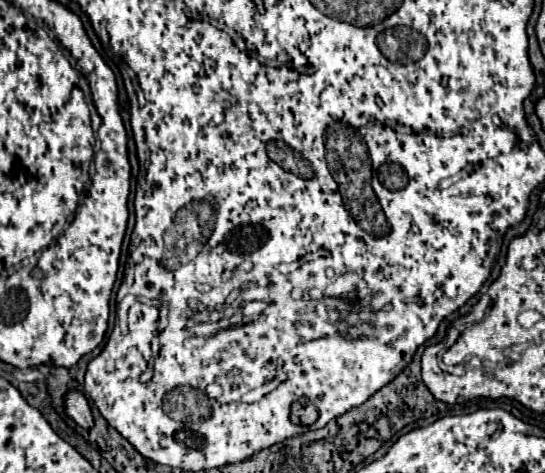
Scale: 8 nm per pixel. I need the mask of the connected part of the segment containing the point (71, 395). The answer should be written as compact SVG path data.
M68 392L66 396L66 414L76 422L80 424L82 428L92 428L94 426L94 420L92 420L92 412L90 412L90 406L84 398L82 392Z

